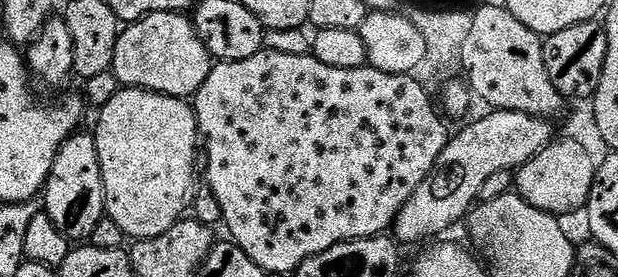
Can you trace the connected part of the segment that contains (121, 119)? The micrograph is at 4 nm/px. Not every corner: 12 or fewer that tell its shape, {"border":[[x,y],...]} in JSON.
{"border":[[121,87],[94,135],[107,219],[153,240],[185,215],[195,107]]}

